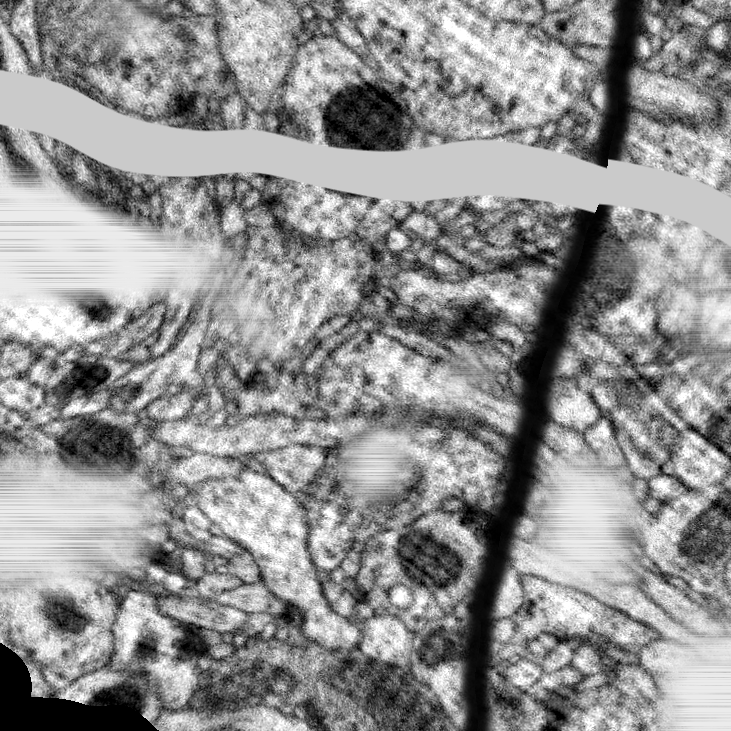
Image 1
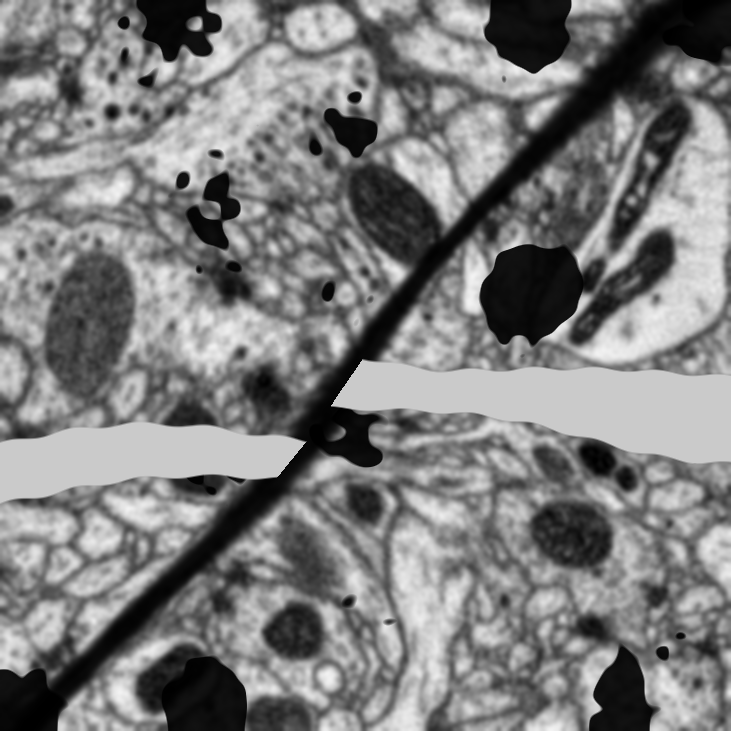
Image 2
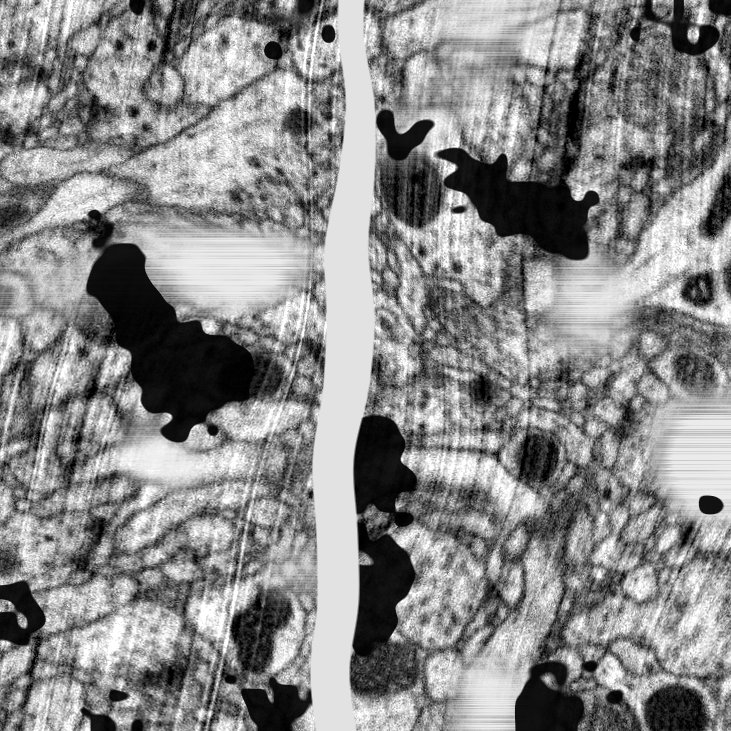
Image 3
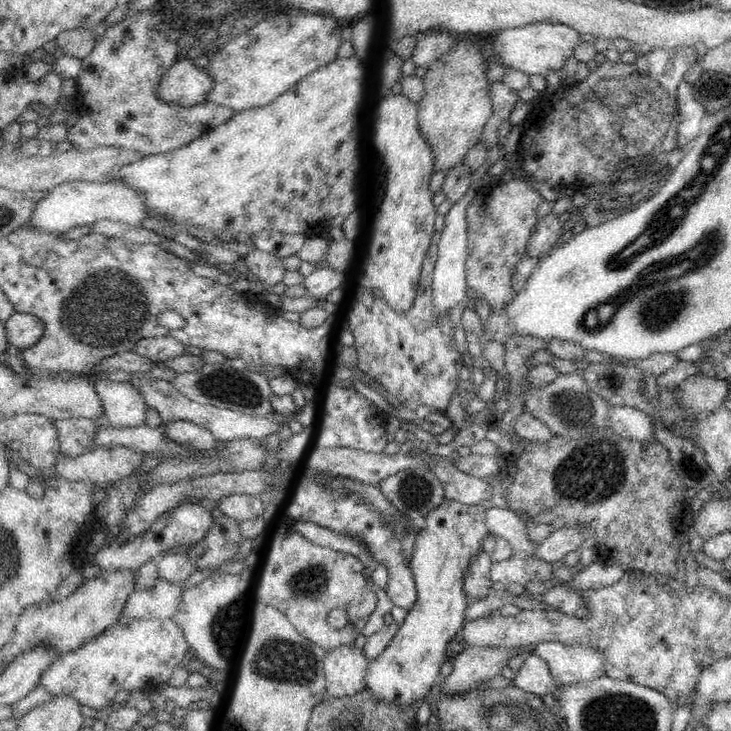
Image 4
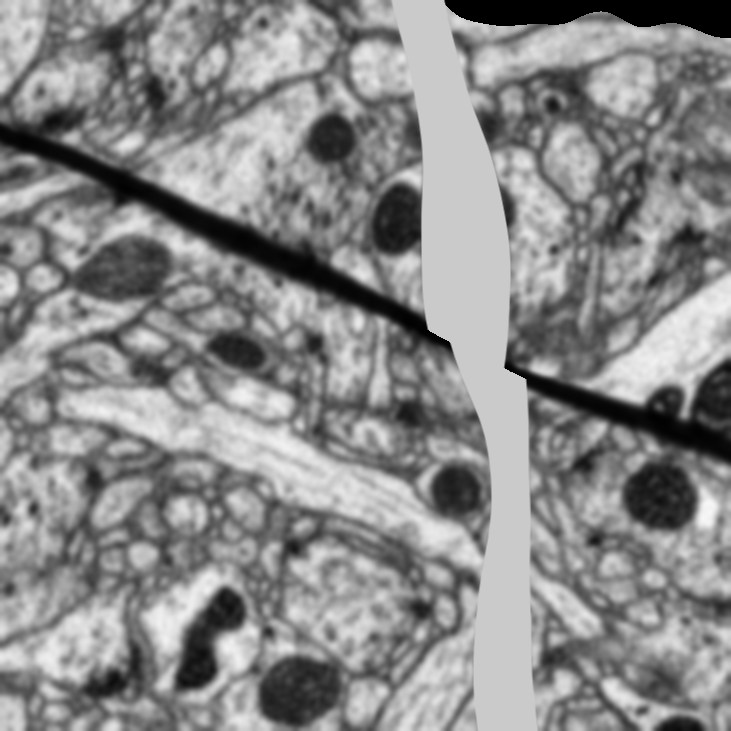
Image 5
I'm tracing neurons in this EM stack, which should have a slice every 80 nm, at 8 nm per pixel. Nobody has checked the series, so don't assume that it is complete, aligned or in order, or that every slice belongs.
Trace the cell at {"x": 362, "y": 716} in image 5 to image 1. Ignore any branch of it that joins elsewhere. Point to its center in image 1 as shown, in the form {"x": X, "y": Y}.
{"x": 384, "y": 639}

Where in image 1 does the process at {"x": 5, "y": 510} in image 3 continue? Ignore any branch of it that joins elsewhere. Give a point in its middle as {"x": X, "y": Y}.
{"x": 698, "y": 464}

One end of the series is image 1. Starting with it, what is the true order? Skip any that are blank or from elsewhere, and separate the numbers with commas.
1, 2, 4, 3, 5

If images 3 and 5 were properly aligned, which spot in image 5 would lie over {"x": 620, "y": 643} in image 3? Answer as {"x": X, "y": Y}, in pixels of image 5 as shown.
{"x": 629, "y": 665}

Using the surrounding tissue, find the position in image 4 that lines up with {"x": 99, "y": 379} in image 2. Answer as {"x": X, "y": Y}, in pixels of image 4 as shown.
{"x": 120, "y": 340}

